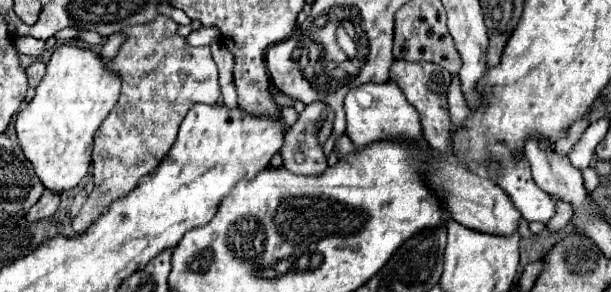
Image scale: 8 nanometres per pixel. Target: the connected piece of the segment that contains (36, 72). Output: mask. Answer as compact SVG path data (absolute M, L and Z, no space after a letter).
M38 58L38 60L34 60L28 68L26 68L26 76L28 76L28 96L26 96L26 100L24 100L24 104L28 104L28 100L34 96L34 90L36 90L36 86L42 82L42 78L44 78L44 70L46 70L46 64L42 62L42 58Z

